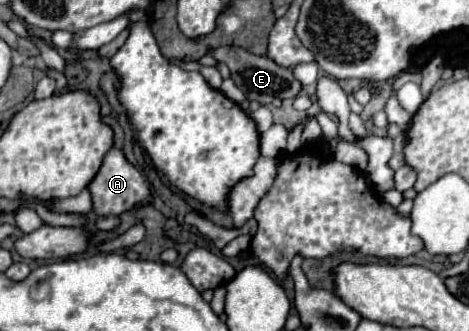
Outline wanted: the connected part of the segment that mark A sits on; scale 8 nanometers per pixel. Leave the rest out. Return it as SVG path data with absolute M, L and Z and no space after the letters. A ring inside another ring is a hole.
M115 147L105 155L99 173L97 173L95 179L89 183L89 191L91 191L91 195L93 195L93 211L101 215L101 221L97 223L97 227L103 229L103 231L109 231L109 229L113 229L113 227L119 223L119 213L131 209L135 203L147 205L147 203L151 201L149 183L147 183L145 177L125 159L123 151L115 149Z

